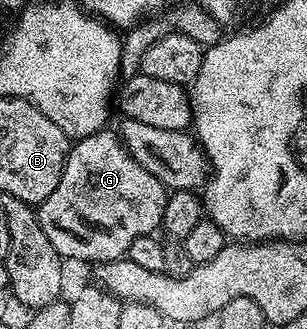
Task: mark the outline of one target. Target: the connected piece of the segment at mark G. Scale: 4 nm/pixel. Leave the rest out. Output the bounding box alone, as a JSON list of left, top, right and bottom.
[37,128,168,261]

